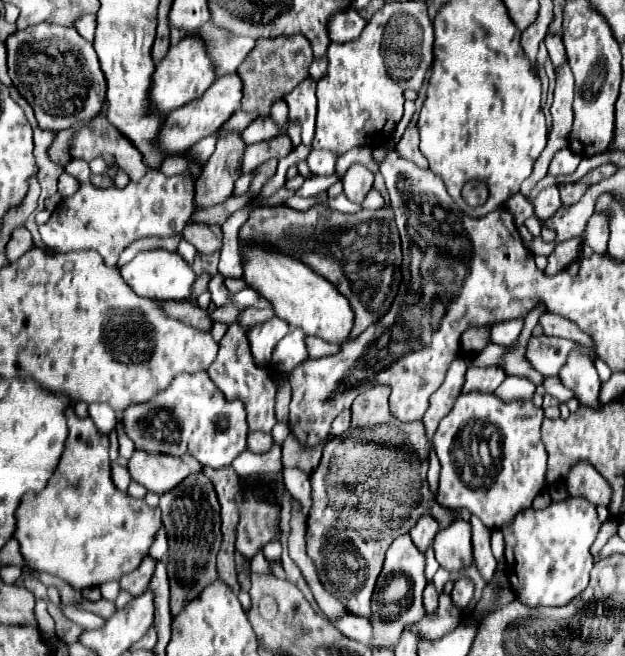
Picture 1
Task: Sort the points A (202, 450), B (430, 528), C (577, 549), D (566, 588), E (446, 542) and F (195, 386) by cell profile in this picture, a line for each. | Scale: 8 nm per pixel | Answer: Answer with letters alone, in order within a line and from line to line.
A F
B
C D
E

